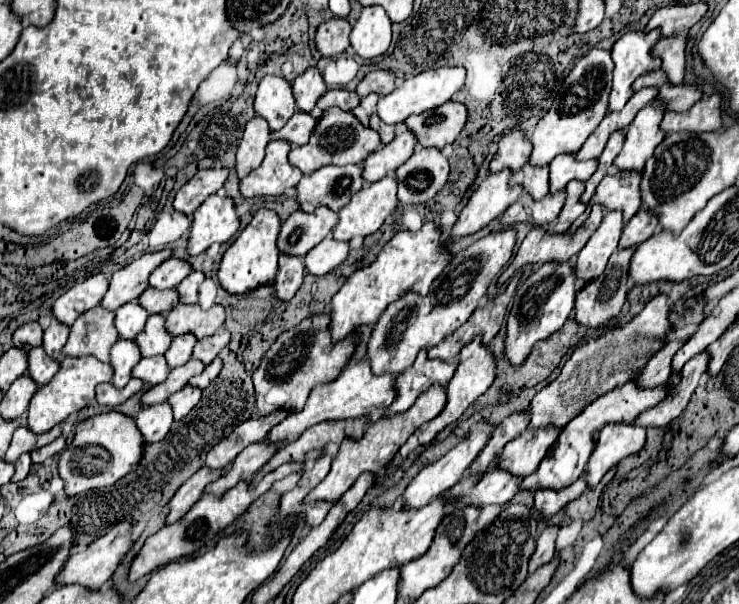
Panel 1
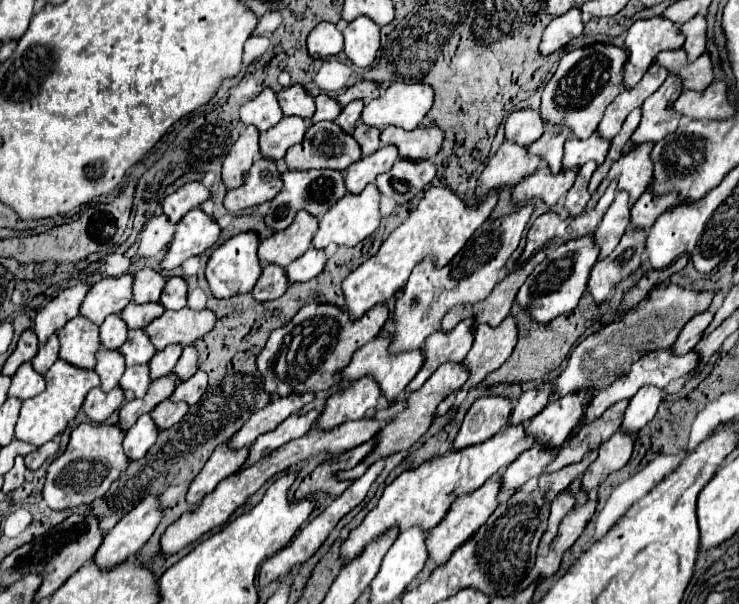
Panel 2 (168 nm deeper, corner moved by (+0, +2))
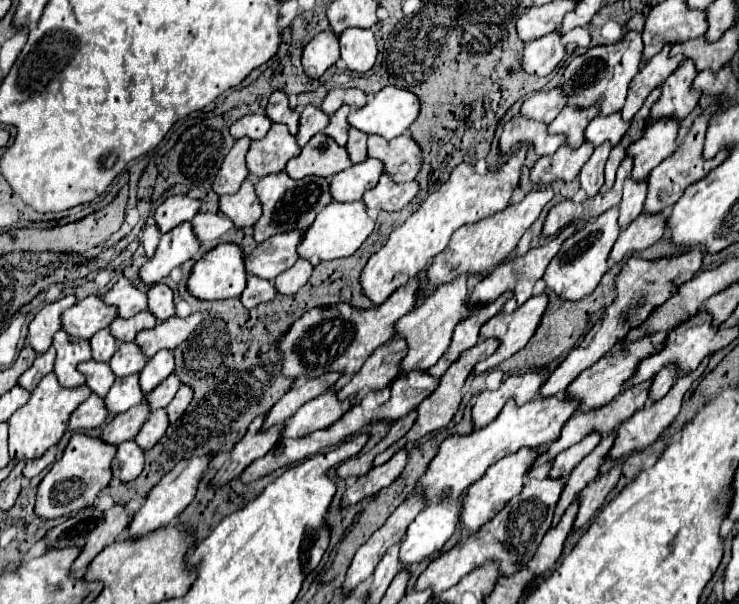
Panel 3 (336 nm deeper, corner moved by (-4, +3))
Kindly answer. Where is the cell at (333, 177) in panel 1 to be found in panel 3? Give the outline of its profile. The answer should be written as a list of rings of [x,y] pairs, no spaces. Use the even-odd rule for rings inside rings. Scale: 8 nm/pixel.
[[[284,171],[262,177],[254,185],[256,195],[262,203],[262,217],[254,223],[254,241],[262,243],[264,239],[284,233],[284,231],[306,231],[306,227],[314,221],[314,217],[332,201],[328,191],[328,179],[324,177],[304,177],[304,179],[290,179]]]

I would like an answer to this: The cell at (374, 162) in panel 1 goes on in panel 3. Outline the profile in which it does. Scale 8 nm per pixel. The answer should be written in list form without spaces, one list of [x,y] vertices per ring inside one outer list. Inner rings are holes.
[[[366,159],[364,163],[352,165],[352,167],[348,167],[346,171],[340,171],[338,175],[334,175],[334,177],[330,179],[330,197],[332,197],[332,201],[338,201],[338,203],[360,201],[362,195],[378,183],[380,175],[382,175],[382,163],[380,163],[378,159]]]

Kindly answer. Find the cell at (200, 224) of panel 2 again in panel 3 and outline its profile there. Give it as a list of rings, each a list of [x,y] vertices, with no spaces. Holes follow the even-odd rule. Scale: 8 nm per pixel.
[[[182,223],[160,237],[156,253],[138,269],[138,281],[152,285],[164,279],[174,267],[186,263],[198,251],[198,239],[190,223]]]

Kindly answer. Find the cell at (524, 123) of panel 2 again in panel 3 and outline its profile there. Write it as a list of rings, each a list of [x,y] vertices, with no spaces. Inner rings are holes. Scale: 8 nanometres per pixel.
[[[554,87],[554,89],[538,91],[534,93],[534,97],[528,97],[520,113],[526,115],[528,119],[552,123],[564,107],[566,107],[566,99],[562,99],[562,93],[558,91],[558,87]]]

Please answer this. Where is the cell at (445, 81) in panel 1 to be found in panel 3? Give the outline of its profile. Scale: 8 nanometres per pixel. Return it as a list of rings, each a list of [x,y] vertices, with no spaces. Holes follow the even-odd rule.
[[[390,85],[374,93],[362,109],[352,111],[348,123],[366,135],[380,135],[390,141],[410,127],[418,111],[420,101],[414,93]]]

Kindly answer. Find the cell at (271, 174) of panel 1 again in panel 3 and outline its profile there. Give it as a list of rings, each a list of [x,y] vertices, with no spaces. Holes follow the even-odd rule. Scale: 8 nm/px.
[[[246,179],[238,193],[234,195],[222,195],[218,201],[220,211],[232,221],[236,229],[246,229],[256,223],[256,219],[262,215],[262,207],[258,203],[258,197],[254,193],[254,183]]]

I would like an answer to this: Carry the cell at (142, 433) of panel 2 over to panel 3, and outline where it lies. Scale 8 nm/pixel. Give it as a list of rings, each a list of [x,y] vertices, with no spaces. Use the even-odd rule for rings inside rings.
[[[126,441],[120,447],[116,447],[116,457],[112,463],[112,479],[130,483],[142,473],[142,469],[144,469],[144,451],[134,441]]]

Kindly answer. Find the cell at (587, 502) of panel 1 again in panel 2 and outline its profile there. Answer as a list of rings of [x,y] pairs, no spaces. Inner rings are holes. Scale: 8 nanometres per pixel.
[[[616,432],[610,440],[606,440],[598,450],[596,462],[592,462],[582,476],[582,490],[586,490],[588,494],[598,490],[598,486],[602,484],[602,476],[608,476],[610,472],[616,472],[626,466],[632,454],[634,438],[636,436]]]

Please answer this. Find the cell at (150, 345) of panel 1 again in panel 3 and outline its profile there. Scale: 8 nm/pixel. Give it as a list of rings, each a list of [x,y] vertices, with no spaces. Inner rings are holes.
[[[118,343],[116,353],[110,359],[110,369],[114,371],[114,377],[128,377],[140,373],[144,365],[146,359],[134,343]]]

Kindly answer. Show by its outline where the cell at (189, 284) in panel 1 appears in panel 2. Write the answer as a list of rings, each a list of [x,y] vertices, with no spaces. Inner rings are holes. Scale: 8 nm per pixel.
[[[182,276],[170,278],[166,288],[162,290],[162,306],[166,310],[180,310],[186,306],[186,298],[188,298],[188,282]]]

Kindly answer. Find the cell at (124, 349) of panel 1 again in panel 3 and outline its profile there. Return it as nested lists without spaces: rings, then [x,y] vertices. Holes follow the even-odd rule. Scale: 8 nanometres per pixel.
[[[86,361],[78,365],[78,371],[82,371],[82,375],[86,377],[86,385],[98,395],[98,397],[106,397],[106,393],[110,391],[112,383],[114,383],[114,373],[110,371],[108,363],[96,363],[96,361]]]

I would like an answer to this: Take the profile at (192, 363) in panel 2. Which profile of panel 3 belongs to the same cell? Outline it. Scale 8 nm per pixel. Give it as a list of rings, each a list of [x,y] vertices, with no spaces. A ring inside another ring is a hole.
[[[170,375],[158,389],[154,389],[152,393],[148,393],[148,395],[144,397],[146,403],[148,403],[148,409],[154,411],[154,409],[168,407],[168,403],[170,403],[172,397],[176,395],[178,387],[180,387],[180,381],[178,381],[174,375]]]

